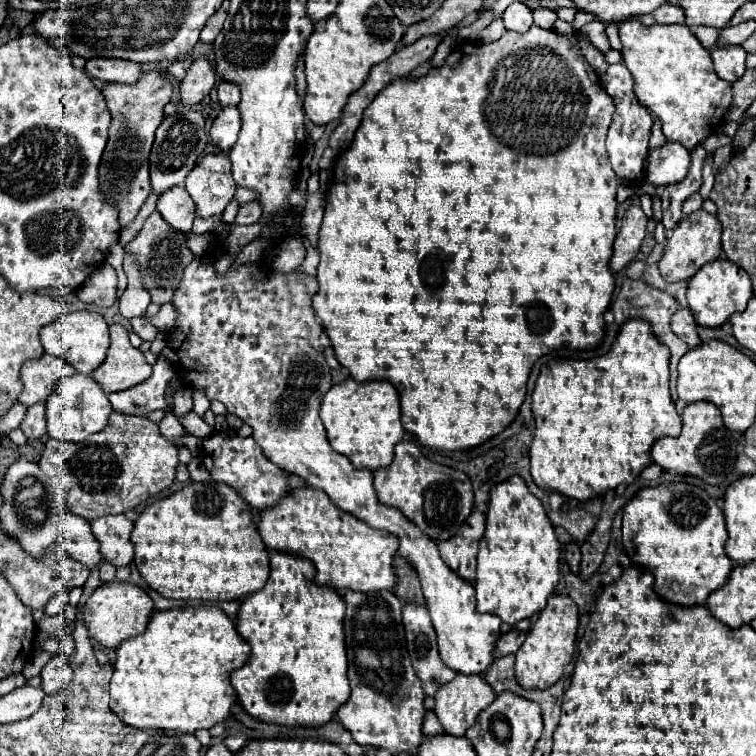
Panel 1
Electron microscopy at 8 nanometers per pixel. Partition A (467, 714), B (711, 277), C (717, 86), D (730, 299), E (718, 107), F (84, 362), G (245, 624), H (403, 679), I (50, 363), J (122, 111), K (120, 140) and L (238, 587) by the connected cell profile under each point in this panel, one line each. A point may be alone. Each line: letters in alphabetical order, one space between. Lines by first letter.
A
B D
C E
F
G
H
I
J K
L

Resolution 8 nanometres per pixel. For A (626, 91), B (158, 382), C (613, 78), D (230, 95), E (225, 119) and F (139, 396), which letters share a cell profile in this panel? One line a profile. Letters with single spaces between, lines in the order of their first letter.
A C
B F
D
E

